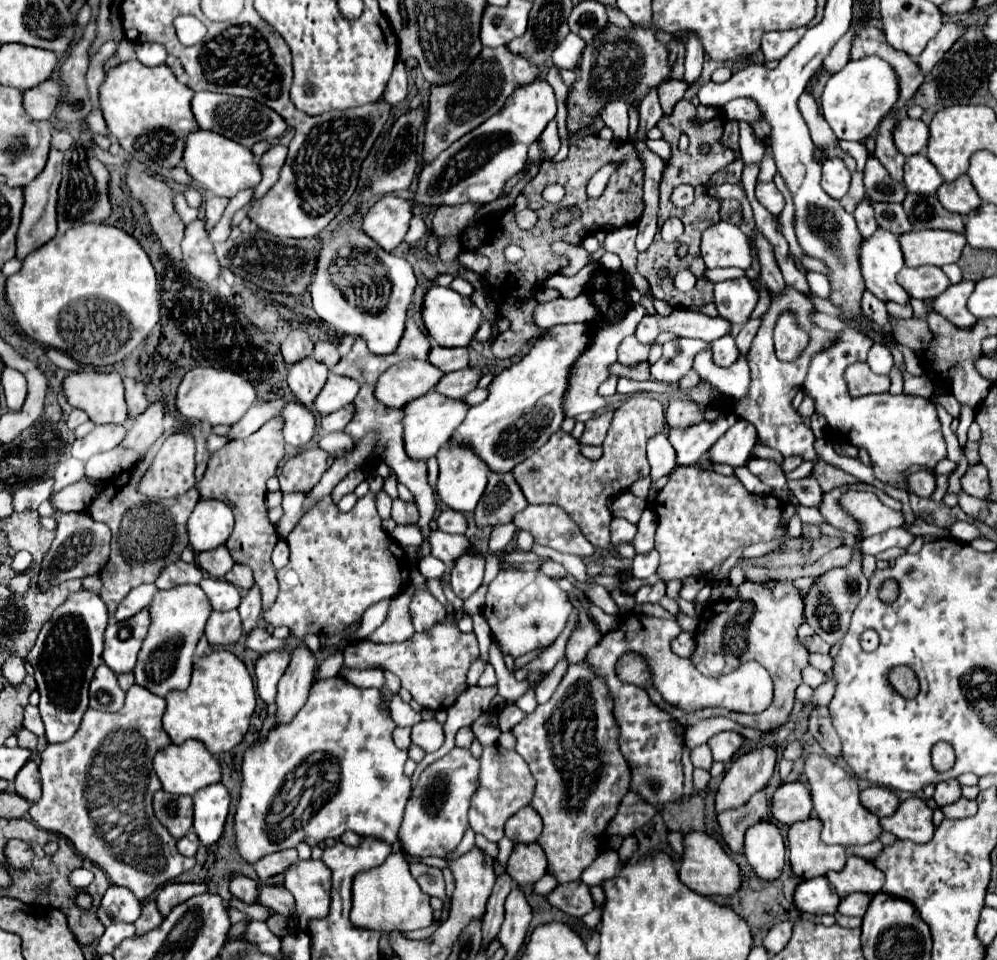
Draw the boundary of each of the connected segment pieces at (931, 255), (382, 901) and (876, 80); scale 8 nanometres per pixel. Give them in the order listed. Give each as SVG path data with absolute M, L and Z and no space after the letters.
M911 230L899 236L905 264L915 268L923 264L945 266L957 262L965 246L965 236L945 230Z
M401 852L391 854L381 868L373 868L373 872L359 872L353 880L353 908L351 922L359 928L371 930L417 930L433 924L433 910L429 906L429 896L421 892L419 884L409 872L409 862Z
M867 56L863 60L849 60L843 70L835 72L827 80L825 90L821 94L821 110L823 118L827 120L837 138L859 142L877 128L885 114L891 112L891 108L897 104L897 96L897 72L893 72L893 68L885 60L877 56Z

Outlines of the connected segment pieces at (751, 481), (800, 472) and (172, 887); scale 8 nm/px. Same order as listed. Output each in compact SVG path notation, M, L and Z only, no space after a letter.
M747 466L735 467L734 470L736 477L749 492L759 495L770 494L771 489L766 484L763 484L756 476L751 474Z
M806 461L801 464L798 468L795 470L786 473L786 479L789 480L795 480L795 479L801 479L804 478L805 476L808 476L815 464L815 461Z
M171 882L171 884L165 884L157 892L155 900L157 900L161 912L167 916L167 912L173 910L177 904L189 900L191 896L199 896L199 894L205 894L205 892L209 892L209 886L205 882L191 882L191 884Z

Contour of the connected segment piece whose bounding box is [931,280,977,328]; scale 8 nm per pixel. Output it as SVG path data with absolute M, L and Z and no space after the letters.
M963 280L959 284L949 286L941 296L933 300L933 312L941 312L945 318L951 320L951 324L957 324L957 328L971 328L977 324L977 318L967 310L967 298L973 292L973 282Z

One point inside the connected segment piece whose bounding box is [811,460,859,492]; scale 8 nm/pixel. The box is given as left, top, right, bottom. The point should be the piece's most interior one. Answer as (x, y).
(829, 477)

